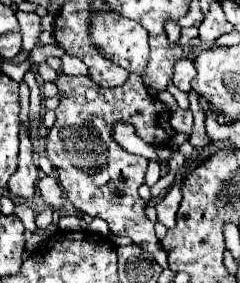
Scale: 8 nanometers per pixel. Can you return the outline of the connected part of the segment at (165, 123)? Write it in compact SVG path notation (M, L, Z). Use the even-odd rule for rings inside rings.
M129 19L129 43L125 51L125 69L129 69L129 79L123 85L103 89L87 77L59 75L55 85L59 87L61 101L55 109L55 125L47 135L47 155L49 161L57 165L59 183L63 185L65 197L77 209L91 217L105 219L115 235L131 237L137 247L149 251L157 261L161 261L161 267L167 267L167 253L161 251L153 221L145 217L145 201L137 193L137 187L145 183L147 163L143 157L123 151L111 137L115 121L135 125L139 137L150 144L168 145L175 135L175 129L169 124L171 109L159 99L151 97L141 83L147 55L147 31L137 21Z

